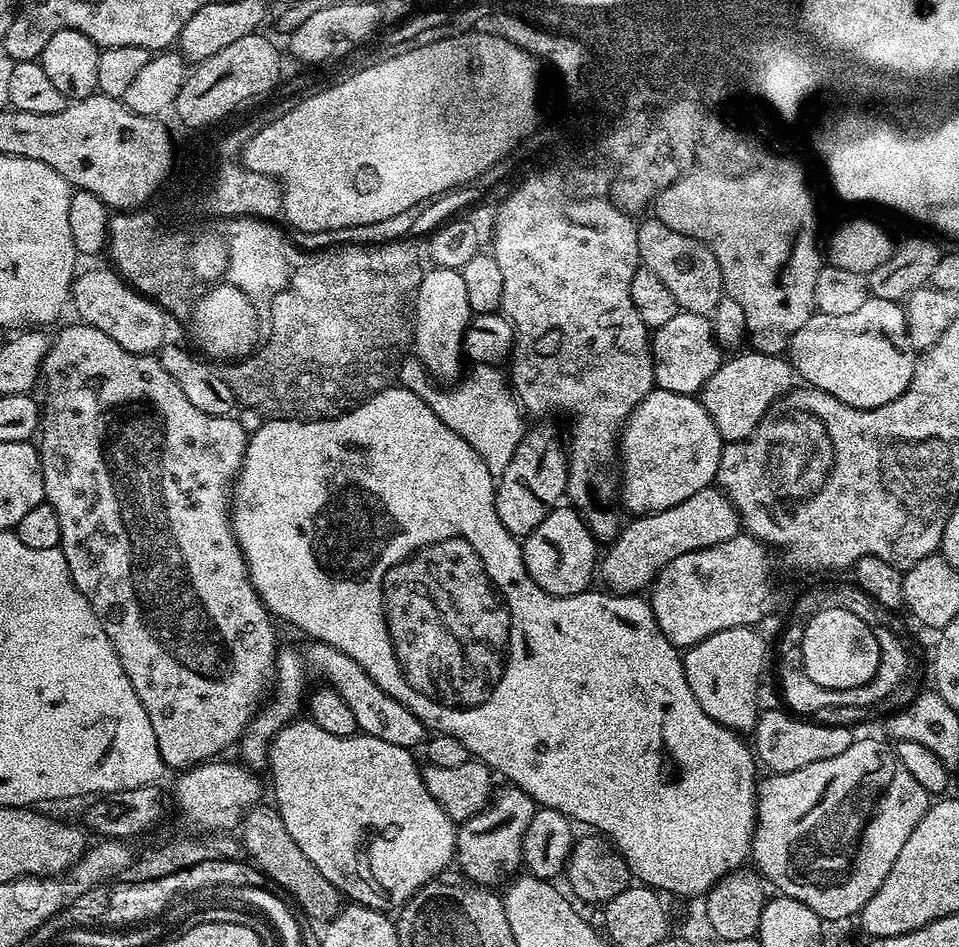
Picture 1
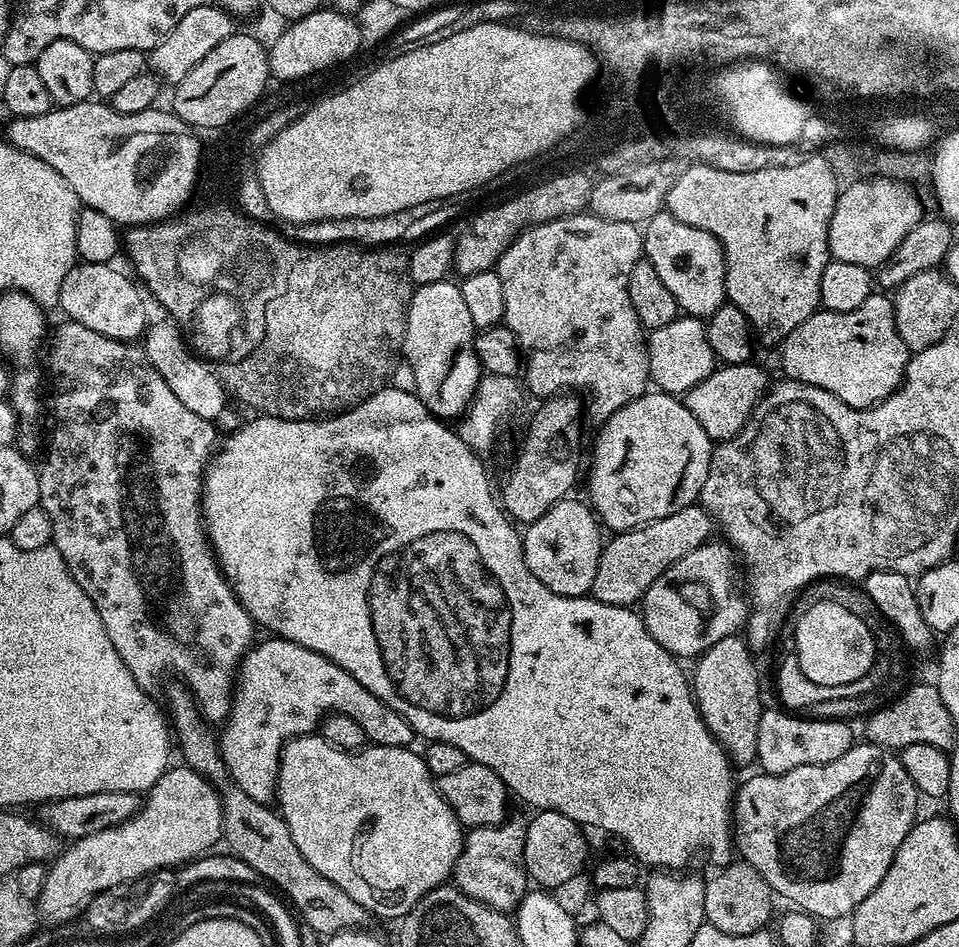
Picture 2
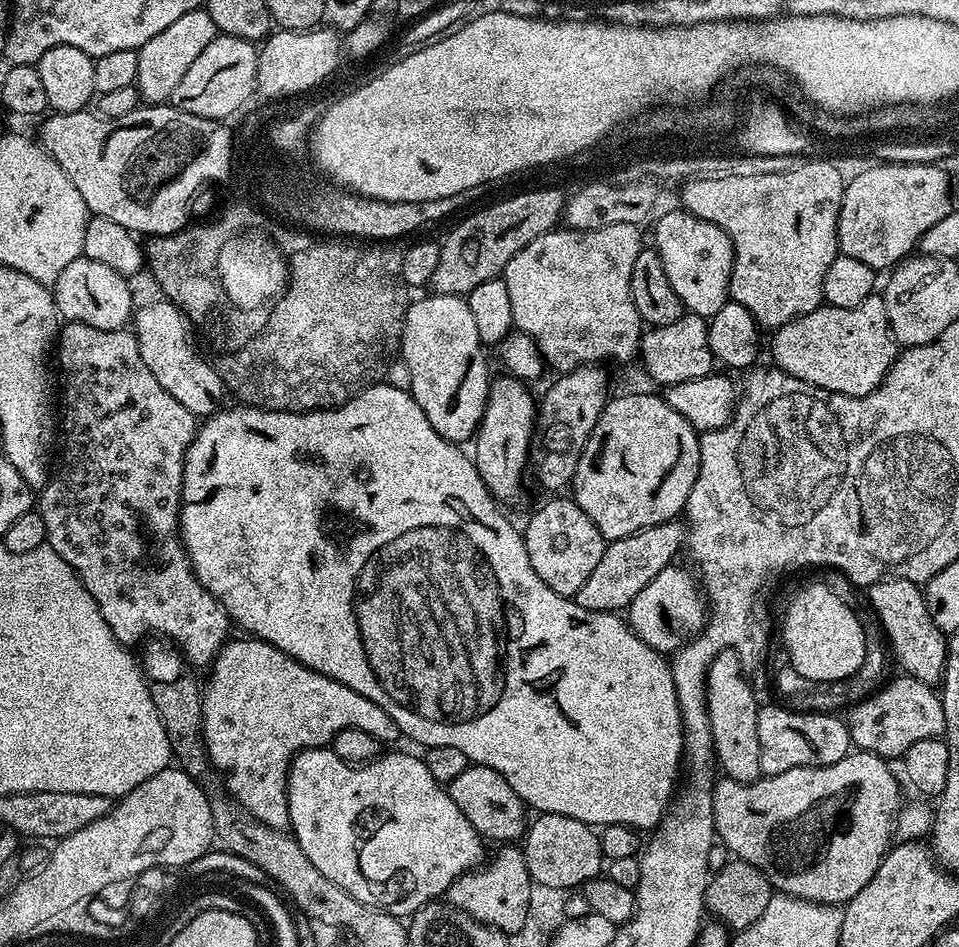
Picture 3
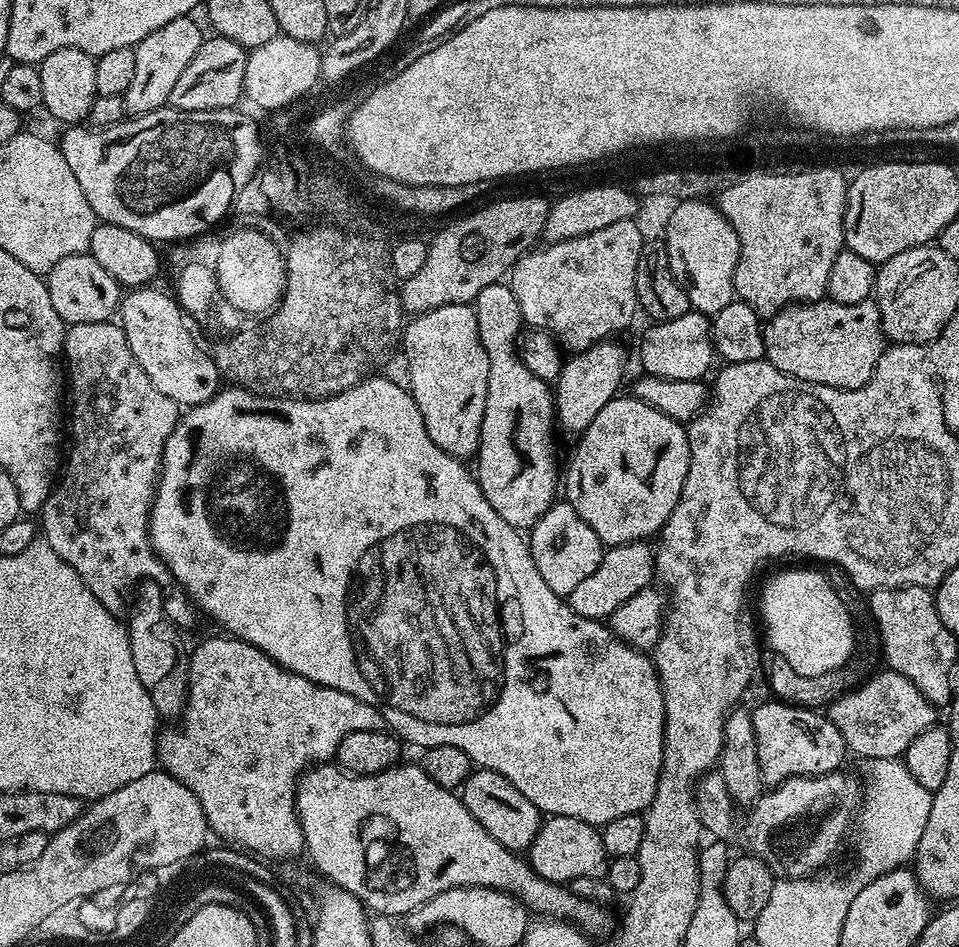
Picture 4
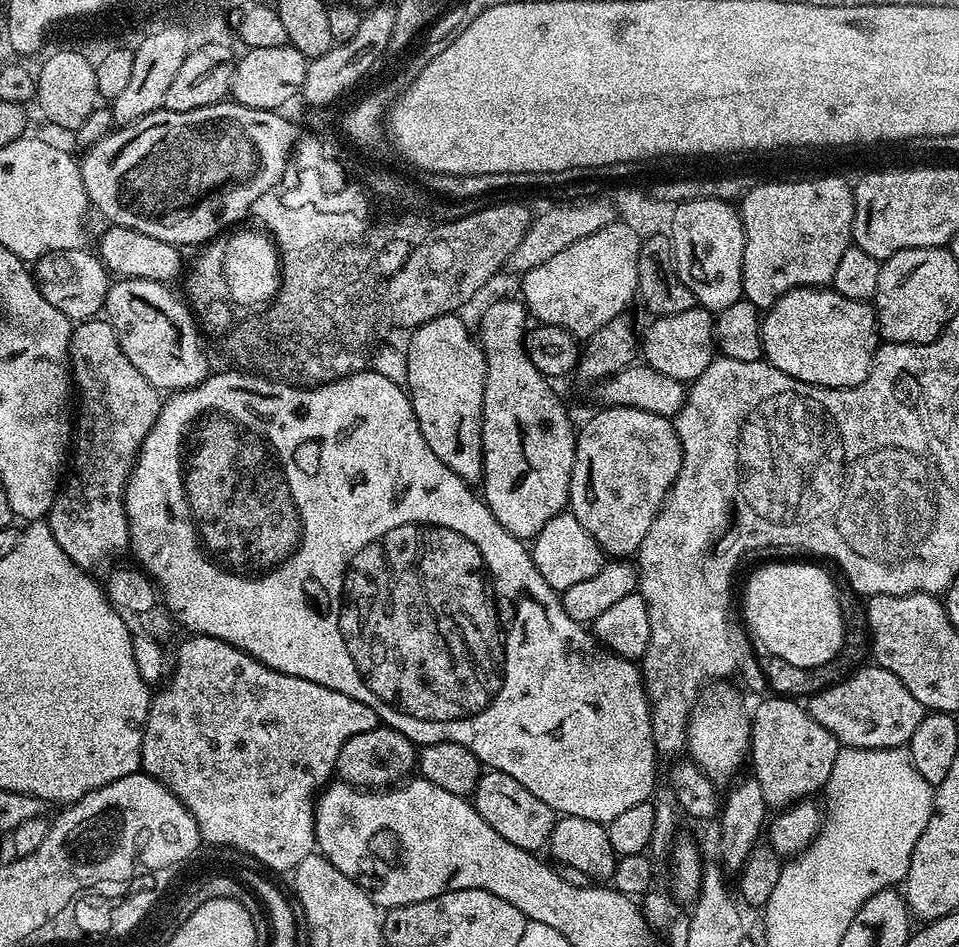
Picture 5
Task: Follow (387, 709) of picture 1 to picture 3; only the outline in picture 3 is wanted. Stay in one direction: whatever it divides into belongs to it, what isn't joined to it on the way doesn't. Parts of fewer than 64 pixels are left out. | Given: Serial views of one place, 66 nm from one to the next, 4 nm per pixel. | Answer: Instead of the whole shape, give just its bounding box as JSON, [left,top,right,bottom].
[201,638,402,830]

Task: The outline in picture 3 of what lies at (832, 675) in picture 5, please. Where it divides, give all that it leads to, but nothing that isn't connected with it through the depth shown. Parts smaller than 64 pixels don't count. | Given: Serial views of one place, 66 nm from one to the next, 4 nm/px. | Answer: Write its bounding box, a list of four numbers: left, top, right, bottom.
[794,570,890,714]

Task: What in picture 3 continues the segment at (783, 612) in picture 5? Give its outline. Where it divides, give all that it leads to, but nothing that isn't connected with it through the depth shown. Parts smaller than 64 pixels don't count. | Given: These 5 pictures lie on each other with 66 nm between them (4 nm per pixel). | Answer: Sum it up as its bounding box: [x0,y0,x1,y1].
[784,584,866,685]

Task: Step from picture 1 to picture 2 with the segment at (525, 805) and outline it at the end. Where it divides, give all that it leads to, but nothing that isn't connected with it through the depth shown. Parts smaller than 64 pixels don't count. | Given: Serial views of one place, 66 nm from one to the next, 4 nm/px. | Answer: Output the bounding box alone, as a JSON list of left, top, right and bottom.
[451,815,530,914]

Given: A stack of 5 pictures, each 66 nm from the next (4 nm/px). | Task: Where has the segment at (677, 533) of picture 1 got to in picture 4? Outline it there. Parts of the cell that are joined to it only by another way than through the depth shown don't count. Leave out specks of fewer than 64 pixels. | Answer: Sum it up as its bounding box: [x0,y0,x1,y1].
[566,540,656,621]

